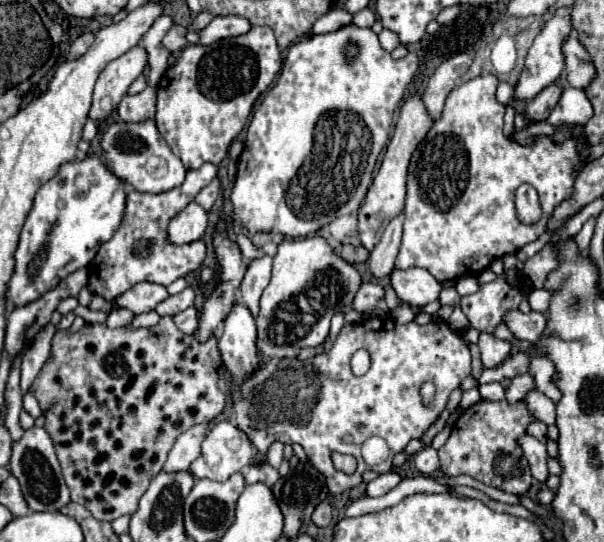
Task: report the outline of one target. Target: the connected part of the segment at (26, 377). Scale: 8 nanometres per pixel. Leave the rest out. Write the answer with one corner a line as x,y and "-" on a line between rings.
48,324
46,328
40,330
40,334
34,338
34,342
24,350
22,366
20,366
20,370
22,370
22,382
20,382
22,392
26,392
30,388
34,378
38,376
40,368
48,360
48,356
50,356
50,340
52,340
54,332
56,332
56,326

